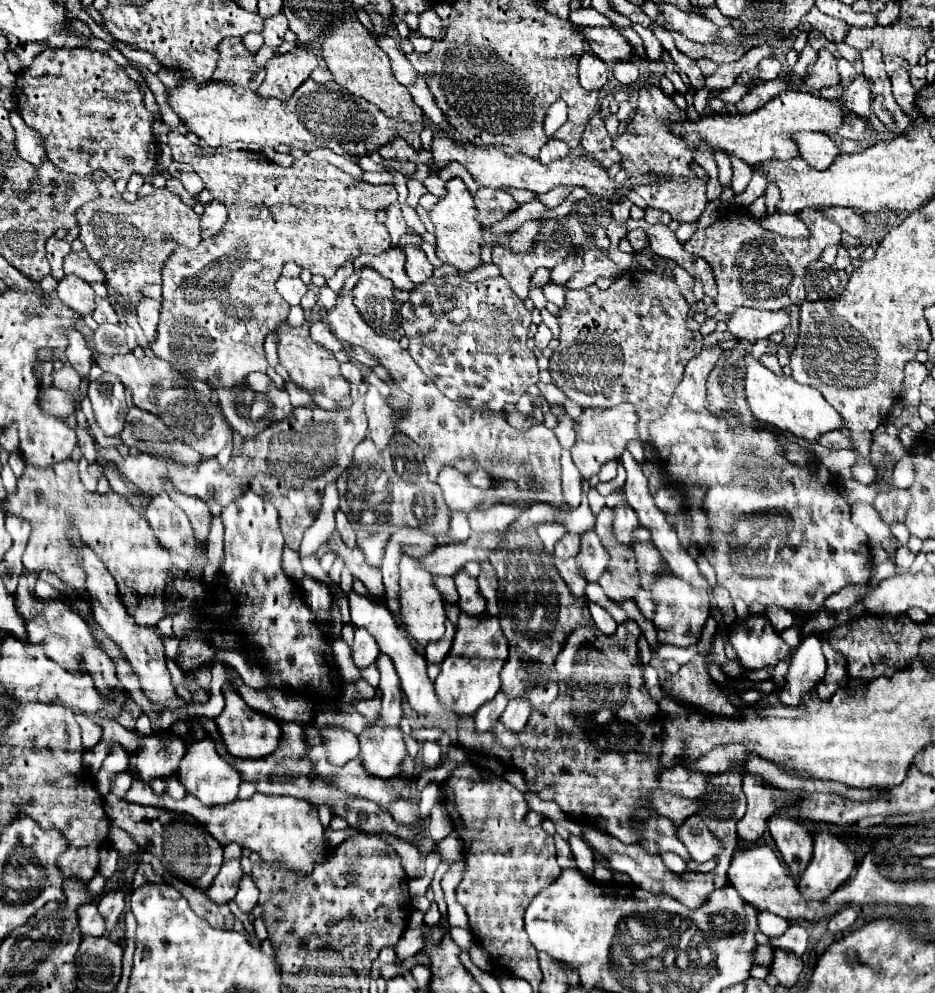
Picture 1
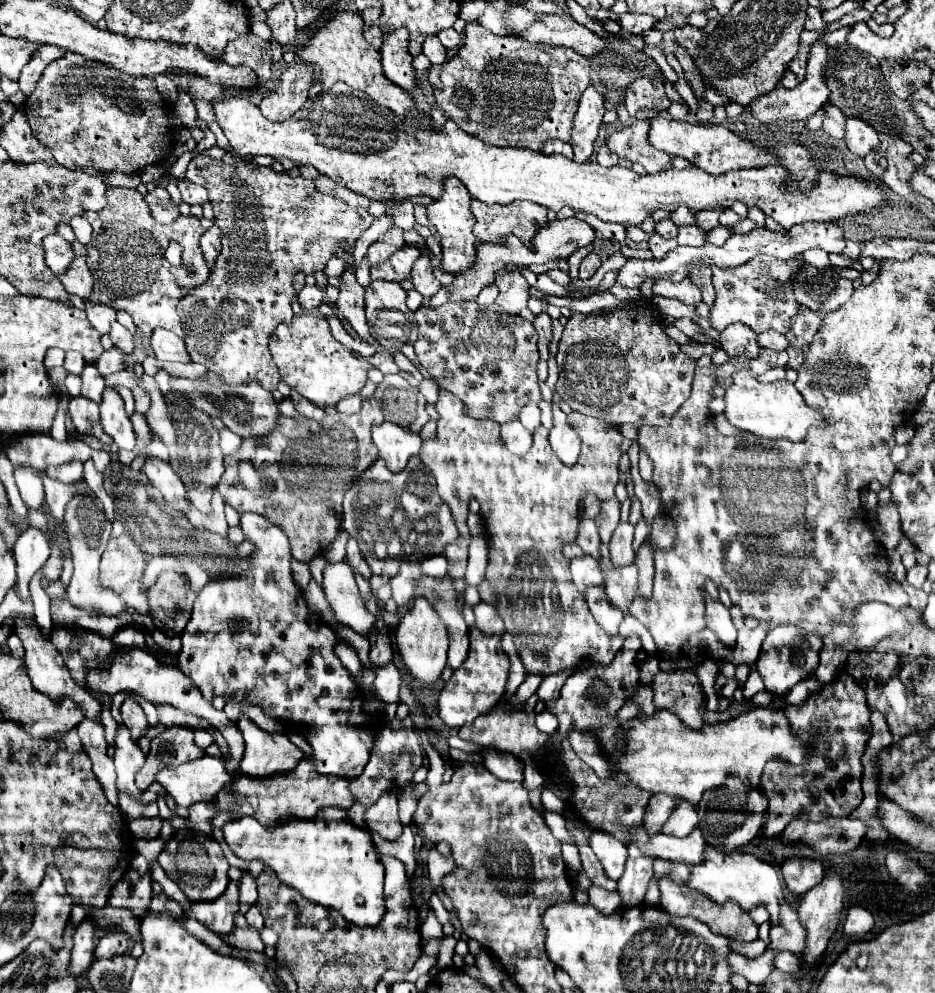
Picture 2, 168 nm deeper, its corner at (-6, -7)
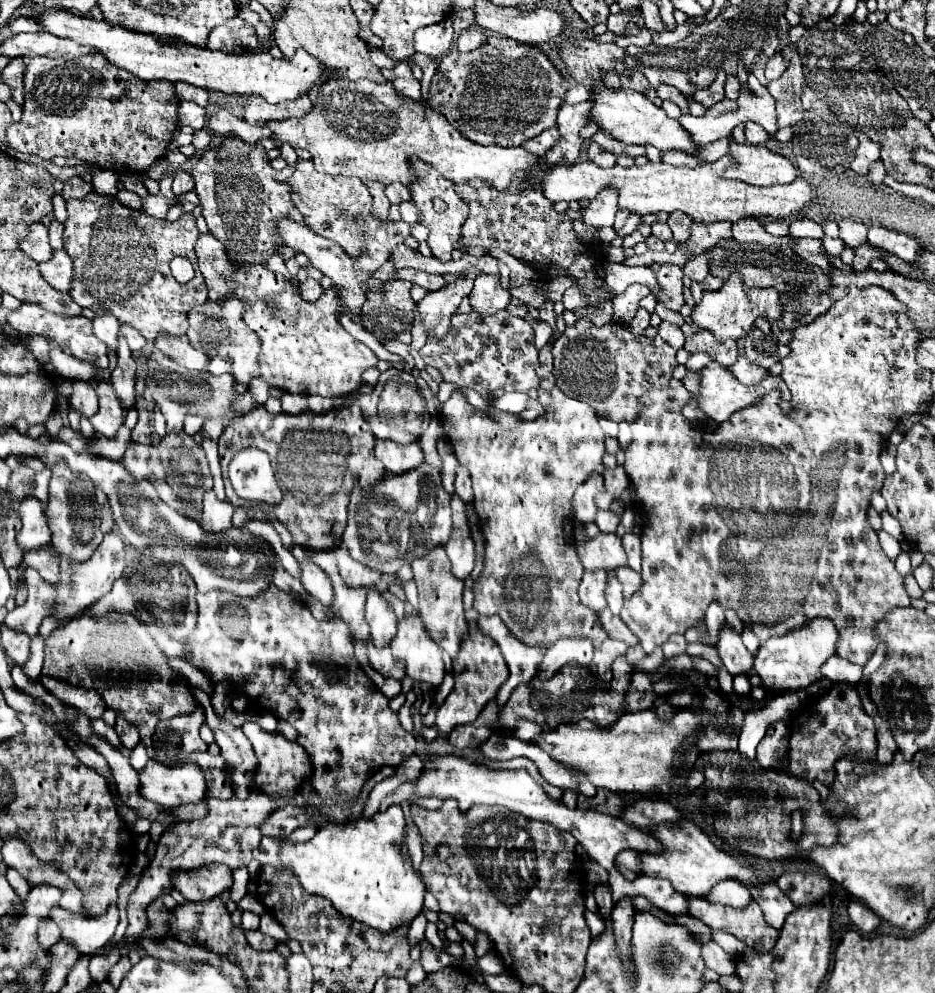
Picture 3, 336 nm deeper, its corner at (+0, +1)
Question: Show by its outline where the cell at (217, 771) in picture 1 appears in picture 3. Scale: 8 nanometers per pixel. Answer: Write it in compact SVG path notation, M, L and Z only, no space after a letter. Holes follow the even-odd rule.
M151 761L139 773L139 781L143 797L161 807L199 803L207 795L205 773L199 765L193 763L167 767Z

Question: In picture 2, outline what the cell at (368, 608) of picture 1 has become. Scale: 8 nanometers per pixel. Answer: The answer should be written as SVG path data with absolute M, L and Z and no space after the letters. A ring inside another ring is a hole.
M327 563L323 569L321 587L325 591L329 607L341 625L349 625L361 635L367 635L371 631L375 615L365 609L353 569L347 563Z

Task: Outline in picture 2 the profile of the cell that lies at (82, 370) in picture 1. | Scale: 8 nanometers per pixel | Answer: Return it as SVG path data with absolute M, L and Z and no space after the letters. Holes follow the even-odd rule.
M85 365L83 373L81 373L81 381L83 381L81 397L87 397L87 399L99 403L103 389L105 389L105 379L99 375L95 365Z

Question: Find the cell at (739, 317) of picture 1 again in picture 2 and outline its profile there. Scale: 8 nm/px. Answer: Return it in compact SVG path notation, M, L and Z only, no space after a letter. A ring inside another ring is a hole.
M733 323L725 331L721 331L717 343L729 357L745 355L747 359L753 359L759 355L759 345L755 339L757 333L753 333L749 327L745 327L743 323Z

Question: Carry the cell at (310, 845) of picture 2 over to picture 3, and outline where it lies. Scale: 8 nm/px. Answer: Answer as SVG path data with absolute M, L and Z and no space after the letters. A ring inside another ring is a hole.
M391 805L371 819L351 817L349 823L327 823L305 843L263 837L259 849L255 849L255 859L261 865L293 871L307 893L321 895L329 899L341 915L387 933L399 927L399 923L409 925L413 921L423 909L427 891L419 871L413 869L409 859L403 861L403 829L403 811L399 805Z

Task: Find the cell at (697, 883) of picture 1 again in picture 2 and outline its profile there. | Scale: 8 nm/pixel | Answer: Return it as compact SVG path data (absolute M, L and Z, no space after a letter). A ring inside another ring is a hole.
M667 877L659 879L659 889L661 889L661 909L665 909L671 915L691 915L699 921L703 921L713 933L717 935L729 935L731 939L741 939L745 943L751 943L755 939L759 939L757 935L757 925L753 923L753 919L749 917L747 911L741 911L741 907L733 901L725 903L725 905L717 905L711 899L705 899L705 895L701 895L699 891L691 891L689 887L677 885L673 881L669 881Z

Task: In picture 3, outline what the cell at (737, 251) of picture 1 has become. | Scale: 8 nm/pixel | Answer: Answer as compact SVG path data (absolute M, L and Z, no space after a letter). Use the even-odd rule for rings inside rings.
M733 271L729 275L729 279L723 283L721 289L717 291L707 291L703 295L703 301L699 305L695 305L691 319L693 323L697 323L701 329L711 331L719 341L725 339L743 339L749 329L753 327L755 319L763 317L769 323L775 323L781 317L781 301L779 301L779 291L775 291L773 287L767 289L745 289L741 277Z

